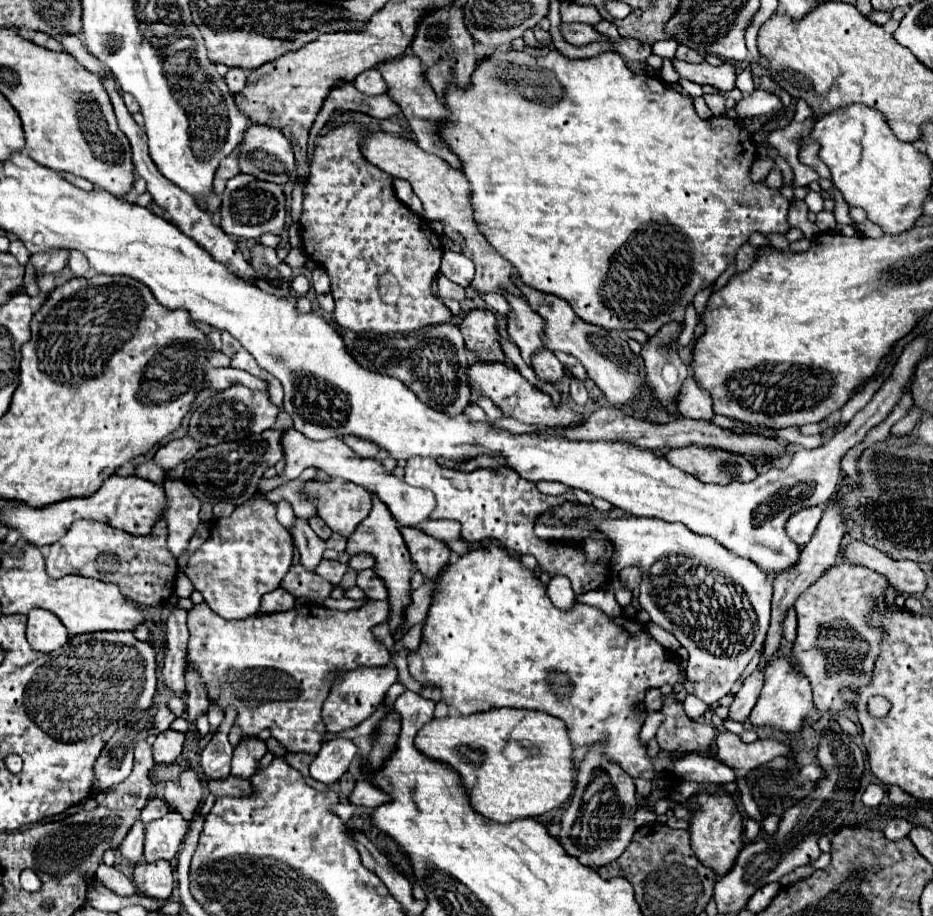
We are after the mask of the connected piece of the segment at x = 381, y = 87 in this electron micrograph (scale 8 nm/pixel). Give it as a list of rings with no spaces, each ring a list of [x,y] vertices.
[[[366,70],[366,72],[358,74],[352,84],[354,84],[358,90],[362,90],[364,94],[368,94],[368,96],[386,92],[386,82],[384,82],[384,78],[380,76],[378,70]]]

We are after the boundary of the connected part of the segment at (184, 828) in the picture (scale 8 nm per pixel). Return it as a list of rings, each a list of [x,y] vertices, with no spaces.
[[[170,810],[164,818],[148,822],[146,842],[144,842],[144,860],[146,862],[172,860],[186,832],[188,832],[188,822],[176,810]]]

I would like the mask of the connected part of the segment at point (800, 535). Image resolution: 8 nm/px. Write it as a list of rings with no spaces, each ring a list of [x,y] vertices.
[[[820,506],[800,508],[798,512],[794,512],[794,514],[786,520],[786,534],[788,534],[798,546],[804,546],[804,544],[812,538],[814,530],[816,530],[816,526],[818,526],[818,522],[820,522],[820,518],[822,518],[822,508],[820,508]]]

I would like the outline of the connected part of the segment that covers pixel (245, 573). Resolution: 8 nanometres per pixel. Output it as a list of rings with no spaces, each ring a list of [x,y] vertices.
[[[254,496],[238,506],[230,518],[212,522],[210,538],[190,556],[186,574],[216,614],[240,620],[258,614],[262,594],[280,586],[290,562],[292,540],[290,532],[276,520],[276,504],[264,496]]]

